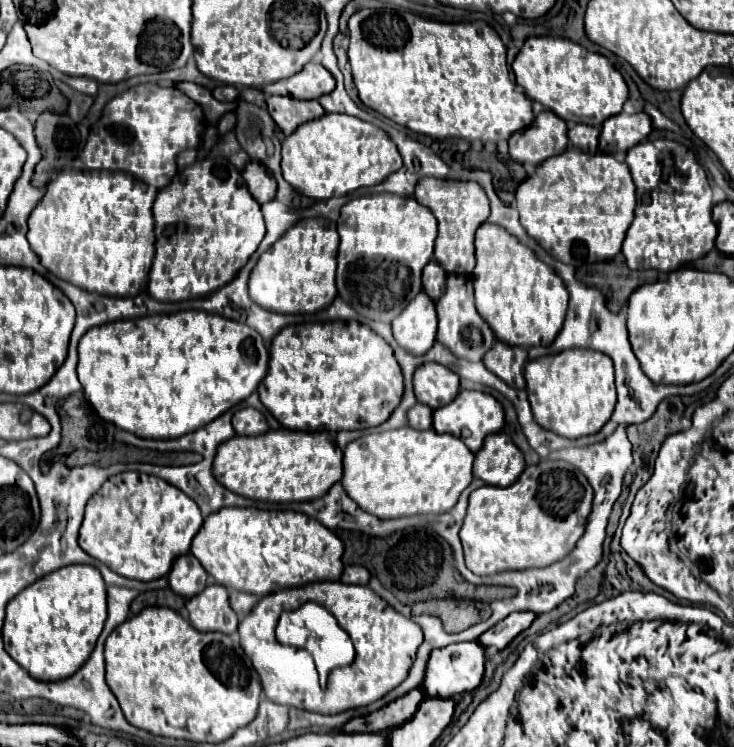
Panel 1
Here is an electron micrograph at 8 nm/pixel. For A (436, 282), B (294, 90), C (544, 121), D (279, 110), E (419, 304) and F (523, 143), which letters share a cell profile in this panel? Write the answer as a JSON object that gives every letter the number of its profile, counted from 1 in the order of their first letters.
{"A":1,"B":2,"C":3,"D":4,"E":5,"F":3}

